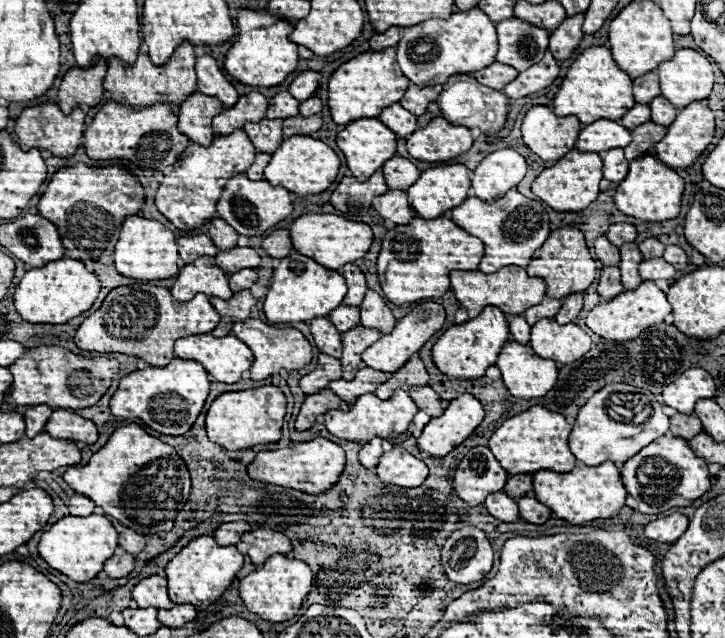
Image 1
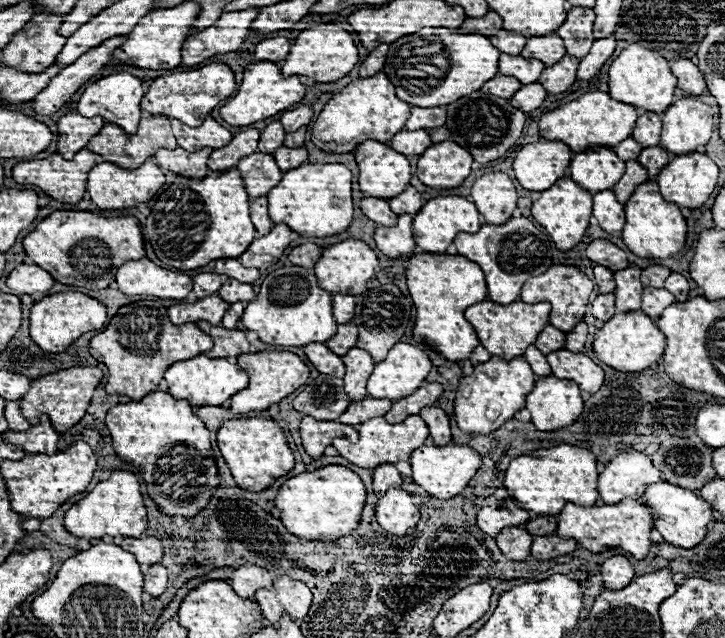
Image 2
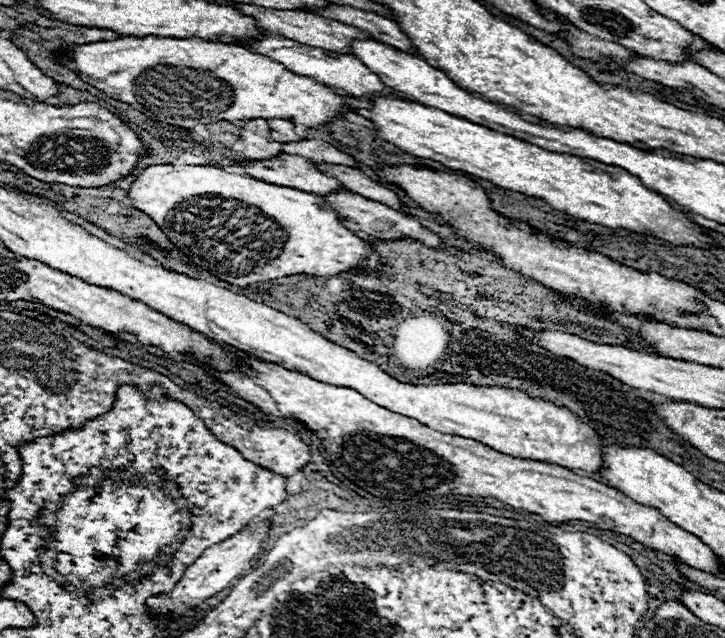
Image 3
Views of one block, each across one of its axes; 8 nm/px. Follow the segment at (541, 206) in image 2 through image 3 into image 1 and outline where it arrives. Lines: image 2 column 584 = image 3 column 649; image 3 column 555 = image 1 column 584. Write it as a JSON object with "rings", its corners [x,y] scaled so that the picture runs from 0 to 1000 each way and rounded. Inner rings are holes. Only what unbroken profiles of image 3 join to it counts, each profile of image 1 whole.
{"rings":[[[786,235],[764,260],[750,263],[745,270],[745,276],[734,288],[734,301],[770,332],[794,332],[806,329],[808,320],[817,320],[825,310],[828,282],[830,282],[830,248],[819,238]]]}

